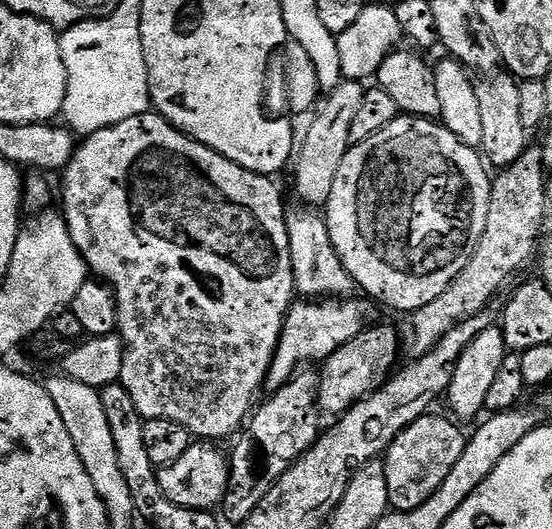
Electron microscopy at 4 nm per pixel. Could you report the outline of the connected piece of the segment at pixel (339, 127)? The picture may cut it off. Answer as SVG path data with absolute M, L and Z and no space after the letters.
M344 80L340 82L336 90L330 91L322 99L321 105L316 111L316 120L313 128L310 129L310 135L307 137L306 143L301 147L301 152L293 162L293 170L295 166L295 190L304 198L300 199L308 207L323 208L327 205L329 192L333 192L333 180L337 180L337 171L341 168L341 160L345 160L348 150L353 145L349 140L349 128L353 128L353 120L357 116L358 110L361 109L361 100L363 99L364 93L365 86L363 82L348 82Z

